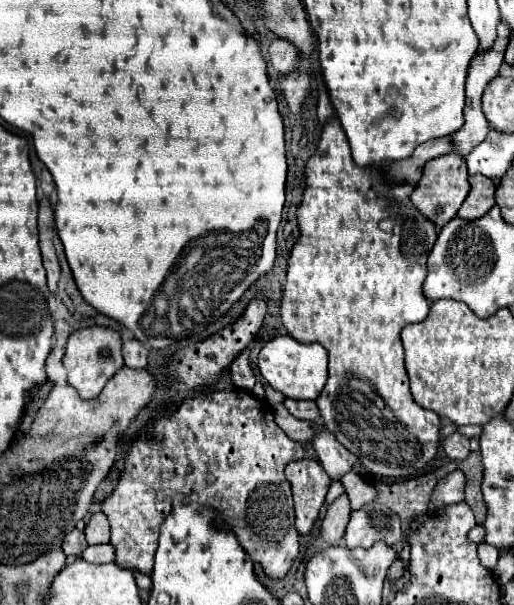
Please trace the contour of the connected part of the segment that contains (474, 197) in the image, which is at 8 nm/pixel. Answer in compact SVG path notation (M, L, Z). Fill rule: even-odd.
M485 175L469 177L469 185L471 185L471 191L469 191L467 199L463 201L457 215L463 217L463 219L473 221L473 219L479 219L481 215L485 215L495 205L495 199L493 199L495 185Z

